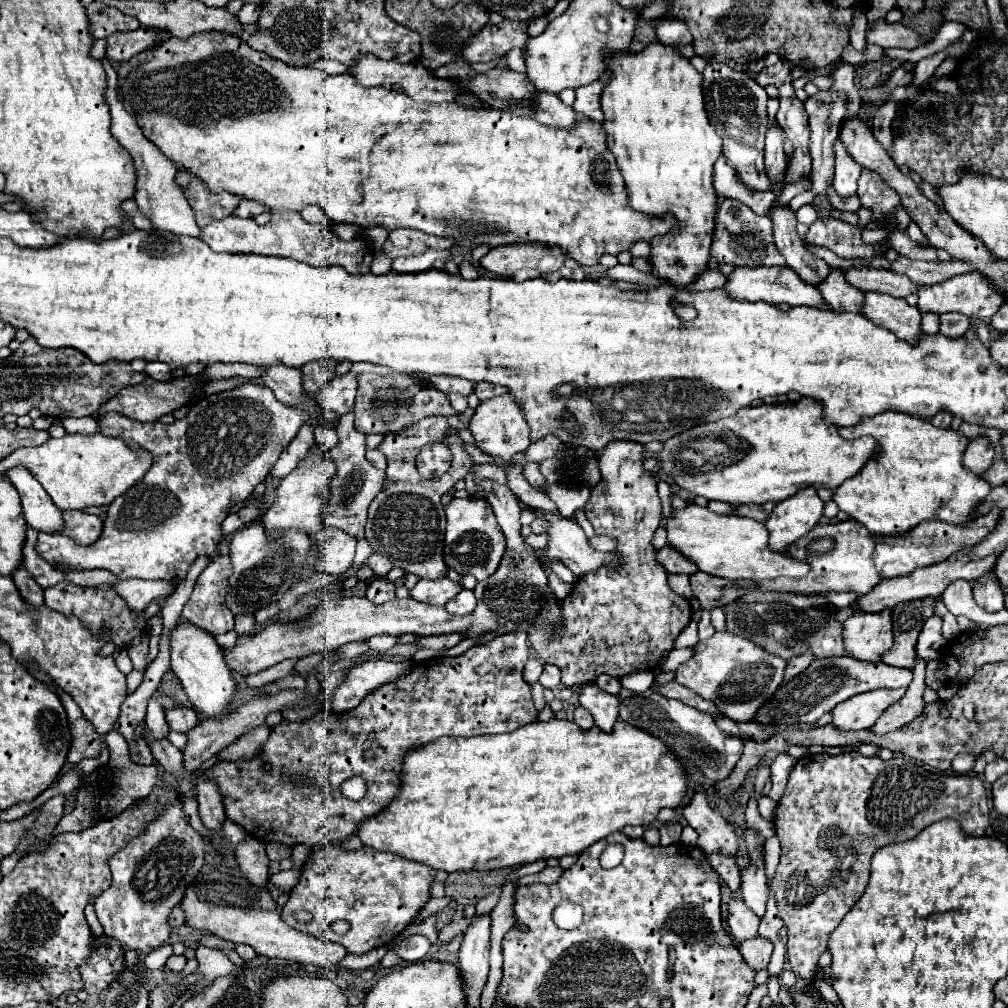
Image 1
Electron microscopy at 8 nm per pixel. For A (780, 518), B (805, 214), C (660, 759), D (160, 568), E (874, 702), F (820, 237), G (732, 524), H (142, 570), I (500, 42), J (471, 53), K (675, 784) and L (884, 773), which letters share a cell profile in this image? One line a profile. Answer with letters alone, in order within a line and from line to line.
A
B
C K
D H
E
F
G
I J
L

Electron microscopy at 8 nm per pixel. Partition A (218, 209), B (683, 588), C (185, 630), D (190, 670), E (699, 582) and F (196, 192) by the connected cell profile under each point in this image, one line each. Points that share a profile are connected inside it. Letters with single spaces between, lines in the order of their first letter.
A F
B
C D
E

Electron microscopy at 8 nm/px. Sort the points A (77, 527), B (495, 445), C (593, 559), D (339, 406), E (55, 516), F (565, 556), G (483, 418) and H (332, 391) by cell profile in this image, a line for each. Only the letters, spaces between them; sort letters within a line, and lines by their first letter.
A
B G
C F
D H
E

